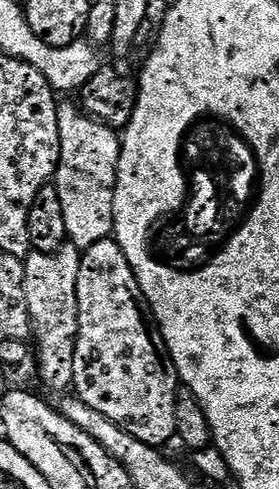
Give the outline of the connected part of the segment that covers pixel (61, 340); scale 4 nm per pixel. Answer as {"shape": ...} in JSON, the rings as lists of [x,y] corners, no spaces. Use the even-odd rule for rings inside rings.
{"shape":[[[68,243],[57,253],[29,252],[22,261],[24,307],[30,322],[30,333],[36,336],[36,365],[40,368],[40,381],[46,388],[60,394],[72,389],[81,256],[81,250]]]}

